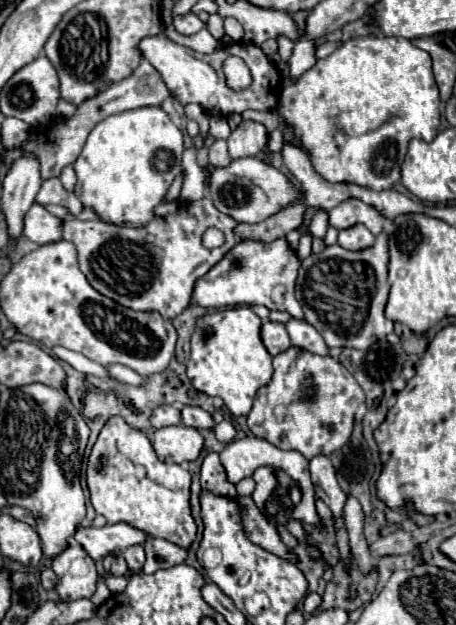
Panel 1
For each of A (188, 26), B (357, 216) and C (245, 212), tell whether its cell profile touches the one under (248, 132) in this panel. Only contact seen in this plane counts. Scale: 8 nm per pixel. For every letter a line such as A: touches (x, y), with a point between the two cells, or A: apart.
A: apart
B: apart
C: touches (246, 157)

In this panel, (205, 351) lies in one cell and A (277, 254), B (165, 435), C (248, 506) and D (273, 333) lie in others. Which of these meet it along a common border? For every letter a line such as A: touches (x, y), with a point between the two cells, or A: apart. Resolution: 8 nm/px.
A: touches (234, 306)
B: apart
C: apart
D: touches (263, 342)

